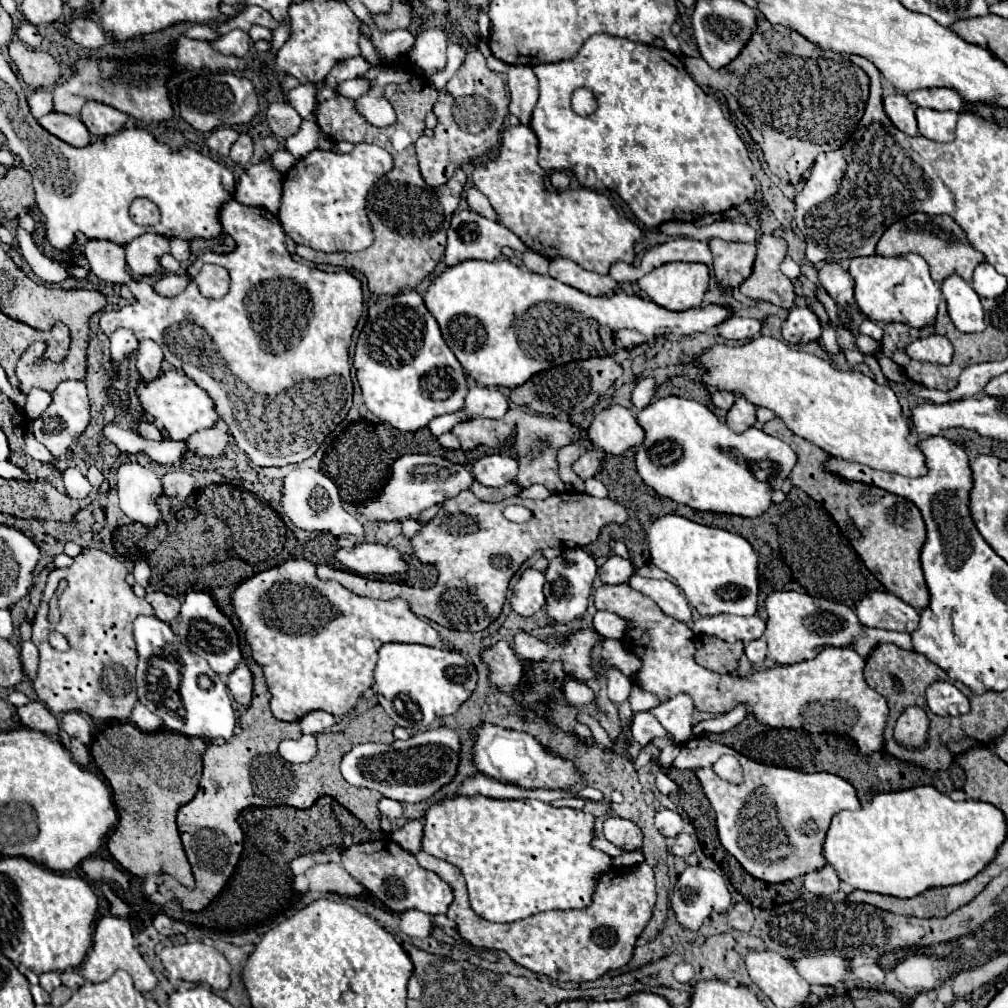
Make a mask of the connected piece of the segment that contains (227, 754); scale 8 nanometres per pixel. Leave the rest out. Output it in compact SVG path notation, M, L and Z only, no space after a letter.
M246 658L246 666L254 676L254 692L250 708L240 716L240 736L232 736L230 742L210 744L204 752L204 774L200 782L200 790L194 800L180 808L178 812L178 832L184 842L186 856L192 864L192 872L196 878L196 890L188 890L180 886L170 876L160 876L160 886L154 896L150 896L156 904L166 904L168 900L178 900L182 908L200 912L204 910L218 892L230 880L238 858L242 854L244 834L238 826L238 814L248 806L294 806L294 808L310 808L320 796L336 798L346 810L350 810L356 818L360 818L368 830L380 830L380 810L378 802L382 798L380 792L368 788L350 786L340 774L340 760L348 750L362 742L376 744L392 744L392 730L396 722L382 710L382 706L374 706L350 720L344 732L318 734L318 754L306 764L290 764L278 754L278 744L282 740L300 738L298 722L280 722L272 716L268 700L270 692L264 682L264 674L260 666Z

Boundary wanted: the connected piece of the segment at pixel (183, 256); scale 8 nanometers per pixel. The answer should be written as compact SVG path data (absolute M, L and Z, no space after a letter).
M172 238L170 240L170 254L178 260L178 262L186 262L190 258L190 248L188 248L188 242L186 240L180 240L180 238Z

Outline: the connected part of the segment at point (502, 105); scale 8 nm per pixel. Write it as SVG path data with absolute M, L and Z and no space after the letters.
M458 34L458 42L466 48L466 58L448 84L439 91L434 110L438 120L434 136L420 136L416 142L420 172L428 186L442 186L464 164L486 158L498 146L504 120L510 114L502 76L486 66L486 58L476 48L476 42L464 38L462 34Z

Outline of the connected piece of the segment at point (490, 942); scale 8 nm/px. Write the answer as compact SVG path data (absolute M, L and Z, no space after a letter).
M420 850L416 854L418 864L424 870L436 872L444 882L454 890L454 902L448 908L448 918L456 922L456 930L464 942L488 948L488 950L504 950L512 962L536 972L550 976L554 980L574 980L588 982L598 980L608 970L622 968L630 962L634 944L642 934L644 926L652 916L652 908L656 904L656 886L654 872L644 862L638 866L612 866L608 868L596 882L592 904L582 910L554 910L540 912L510 924L494 924L480 918L468 902L464 876L456 866L434 858Z

